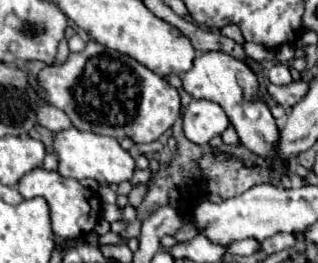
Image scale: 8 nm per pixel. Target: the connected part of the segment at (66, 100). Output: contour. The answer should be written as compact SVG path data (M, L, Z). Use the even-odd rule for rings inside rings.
M87 41L79 53L69 53L61 65L45 65L37 75L47 103L65 111L71 123L81 131L129 137L135 143L157 141L179 117L179 93L159 75L137 63L133 57L109 51L97 41Z

